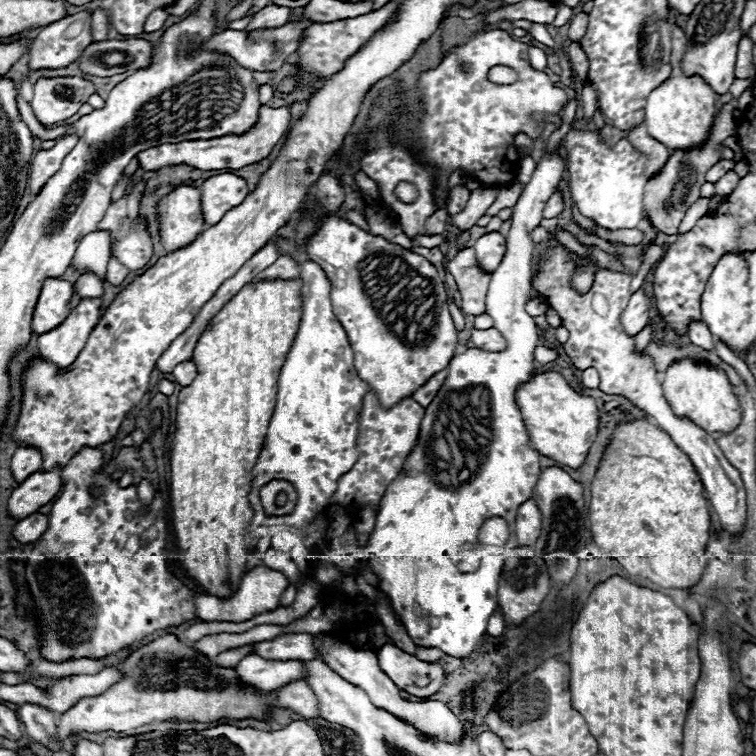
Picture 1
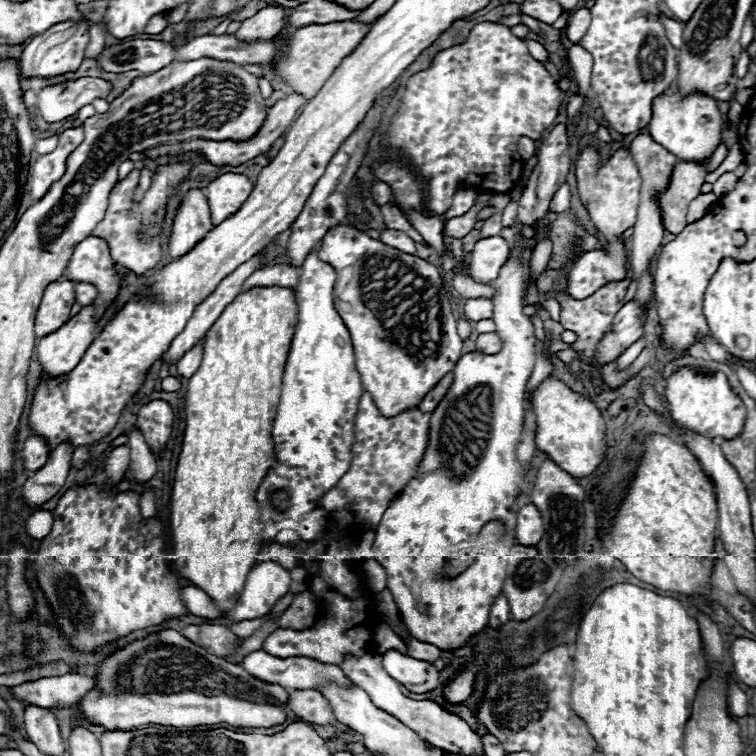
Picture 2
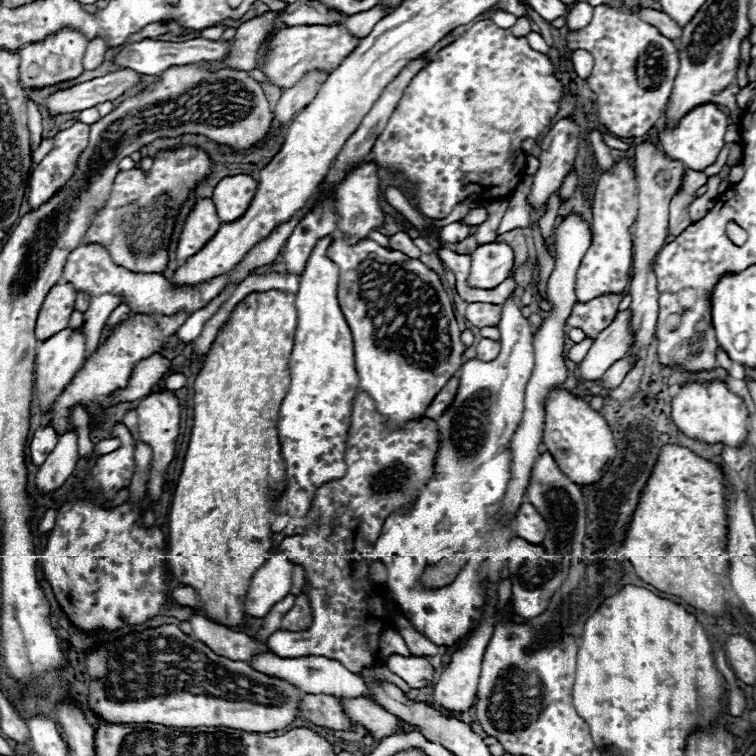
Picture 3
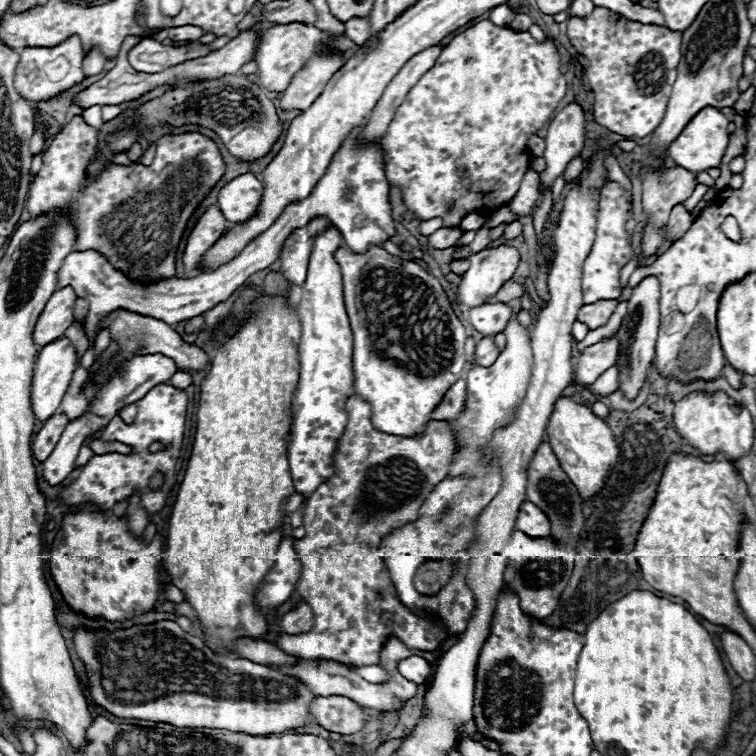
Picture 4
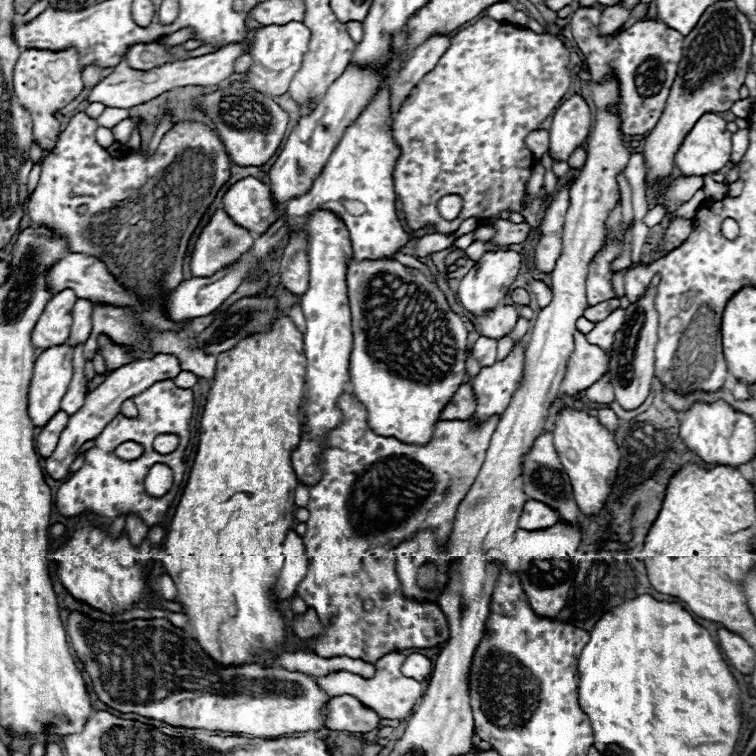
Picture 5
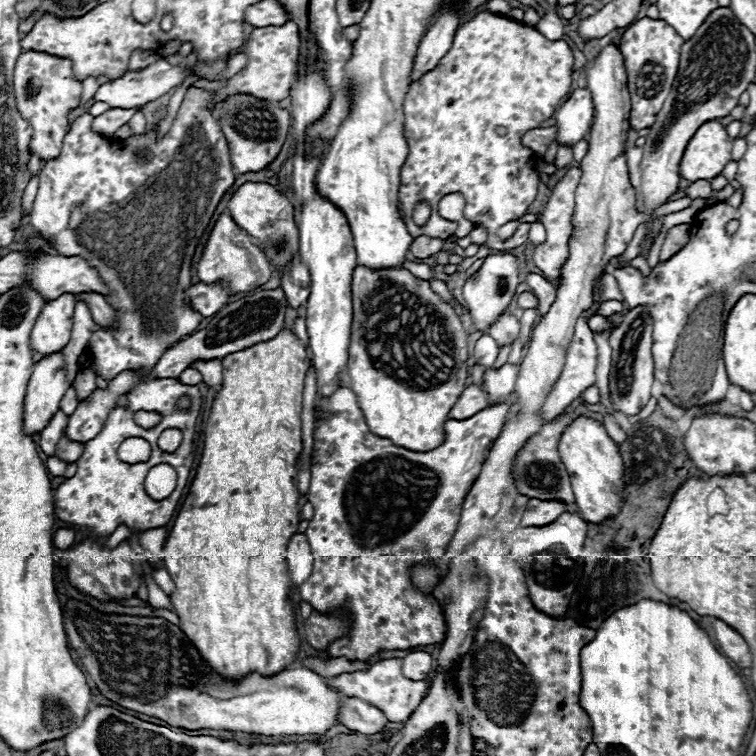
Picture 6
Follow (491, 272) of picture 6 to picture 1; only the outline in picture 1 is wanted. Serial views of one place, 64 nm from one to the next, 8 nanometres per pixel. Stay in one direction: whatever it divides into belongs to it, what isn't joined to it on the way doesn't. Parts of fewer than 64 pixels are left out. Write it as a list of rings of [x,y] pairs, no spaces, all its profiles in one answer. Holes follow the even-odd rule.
[[[488,232],[476,240],[474,250],[478,252],[478,264],[482,264],[486,272],[494,272],[506,252],[506,240],[500,232]]]

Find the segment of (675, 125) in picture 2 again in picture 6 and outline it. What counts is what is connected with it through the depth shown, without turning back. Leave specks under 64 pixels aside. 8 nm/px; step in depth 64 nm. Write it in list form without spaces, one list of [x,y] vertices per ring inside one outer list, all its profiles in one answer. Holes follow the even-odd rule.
[[[708,120],[690,138],[680,160],[680,174],[688,182],[700,178],[710,180],[732,160],[730,152],[732,138],[726,134],[724,126],[718,120]]]

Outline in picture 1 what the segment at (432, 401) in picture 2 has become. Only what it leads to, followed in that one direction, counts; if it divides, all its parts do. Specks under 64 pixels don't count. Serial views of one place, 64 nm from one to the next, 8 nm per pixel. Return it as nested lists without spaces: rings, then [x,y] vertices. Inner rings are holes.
[[[440,370],[440,372],[434,374],[430,380],[426,380],[418,390],[414,390],[412,398],[414,398],[420,406],[426,408],[426,404],[430,404],[430,400],[436,396],[436,392],[438,392],[438,388],[442,386],[442,380],[444,380],[444,378],[446,378],[446,370]]]

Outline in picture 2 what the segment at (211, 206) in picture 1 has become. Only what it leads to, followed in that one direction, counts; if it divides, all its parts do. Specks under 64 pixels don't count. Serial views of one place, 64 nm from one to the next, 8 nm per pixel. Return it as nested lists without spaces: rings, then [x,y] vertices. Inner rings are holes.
[[[228,172],[228,174],[222,174],[216,180],[212,180],[204,188],[204,196],[208,200],[212,224],[216,226],[226,216],[234,214],[244,204],[244,200],[250,196],[252,188],[254,188],[254,184],[242,174]]]

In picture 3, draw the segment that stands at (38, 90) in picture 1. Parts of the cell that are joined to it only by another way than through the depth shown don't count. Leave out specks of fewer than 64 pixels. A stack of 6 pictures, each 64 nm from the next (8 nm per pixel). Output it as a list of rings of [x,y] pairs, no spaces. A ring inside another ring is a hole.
[[[116,70],[108,76],[86,80],[82,84],[76,84],[72,88],[58,90],[46,98],[46,110],[52,118],[80,112],[84,108],[96,106],[100,102],[108,102],[118,98],[126,88],[138,84],[138,74],[134,70]]]

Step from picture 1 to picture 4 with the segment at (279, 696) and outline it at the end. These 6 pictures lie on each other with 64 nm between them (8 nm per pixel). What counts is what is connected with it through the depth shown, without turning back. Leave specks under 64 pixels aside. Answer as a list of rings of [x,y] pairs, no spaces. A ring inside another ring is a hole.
[[[316,696],[310,704],[310,716],[322,728],[340,734],[354,734],[368,722],[356,702],[346,696]]]

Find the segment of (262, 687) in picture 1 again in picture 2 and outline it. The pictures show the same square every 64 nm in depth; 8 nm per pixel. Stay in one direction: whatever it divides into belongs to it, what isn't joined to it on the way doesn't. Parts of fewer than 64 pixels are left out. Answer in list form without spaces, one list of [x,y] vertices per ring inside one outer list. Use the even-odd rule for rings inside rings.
[[[264,650],[252,652],[242,660],[242,668],[266,682],[280,684],[282,688],[314,688],[318,690],[326,680],[338,684],[352,684],[336,664],[322,664],[310,658],[276,658]]]

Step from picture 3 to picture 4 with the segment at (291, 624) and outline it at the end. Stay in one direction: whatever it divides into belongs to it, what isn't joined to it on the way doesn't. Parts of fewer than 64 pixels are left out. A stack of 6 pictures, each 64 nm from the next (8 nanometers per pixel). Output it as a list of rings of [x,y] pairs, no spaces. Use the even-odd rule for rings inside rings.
[[[300,600],[300,604],[280,620],[280,630],[288,634],[308,632],[312,626],[314,626],[314,614],[304,600]]]

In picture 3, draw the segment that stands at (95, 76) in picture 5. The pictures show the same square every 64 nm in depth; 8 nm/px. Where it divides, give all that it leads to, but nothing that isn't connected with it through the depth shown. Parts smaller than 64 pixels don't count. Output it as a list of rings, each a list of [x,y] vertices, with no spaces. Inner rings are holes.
[[[94,38],[88,42],[88,48],[86,48],[86,54],[84,54],[84,68],[92,70],[96,68],[98,64],[102,64],[104,60],[104,52],[106,52],[106,44],[102,38]]]

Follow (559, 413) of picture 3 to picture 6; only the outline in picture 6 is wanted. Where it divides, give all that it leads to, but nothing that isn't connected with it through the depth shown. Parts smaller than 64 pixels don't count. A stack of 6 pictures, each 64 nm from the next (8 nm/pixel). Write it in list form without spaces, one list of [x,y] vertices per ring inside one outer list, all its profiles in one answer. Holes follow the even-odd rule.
[[[588,416],[574,418],[560,434],[558,452],[566,472],[570,474],[580,516],[588,522],[602,522],[604,518],[618,512],[618,504],[622,504],[624,460],[616,442],[606,434],[604,426]]]

